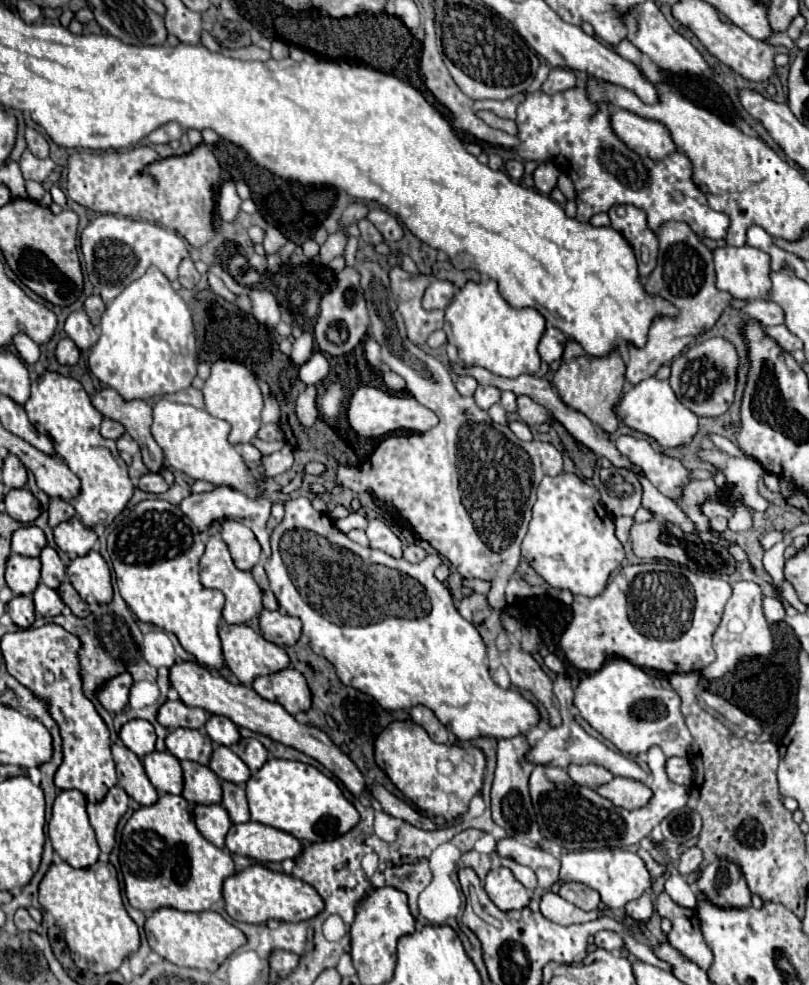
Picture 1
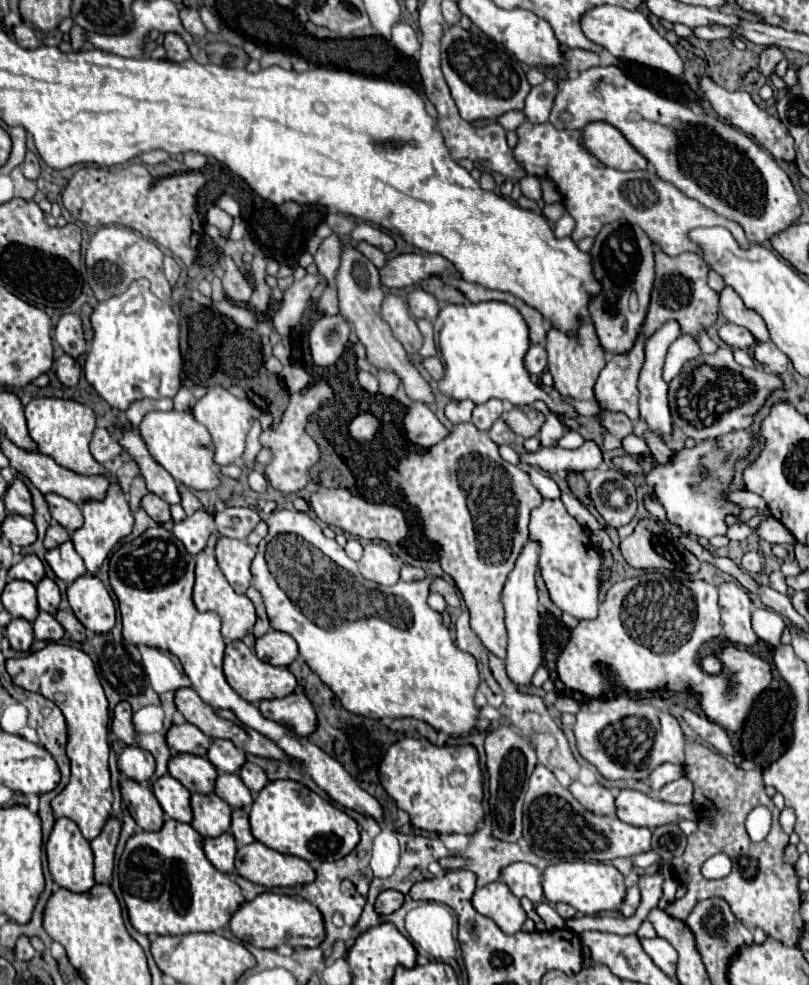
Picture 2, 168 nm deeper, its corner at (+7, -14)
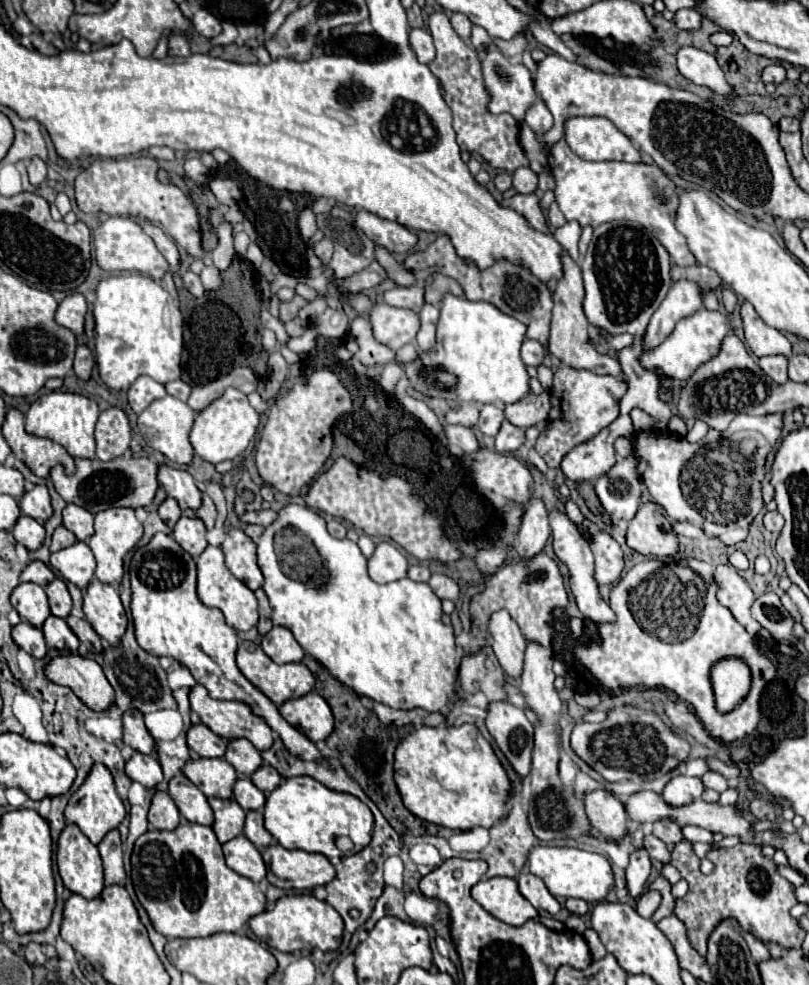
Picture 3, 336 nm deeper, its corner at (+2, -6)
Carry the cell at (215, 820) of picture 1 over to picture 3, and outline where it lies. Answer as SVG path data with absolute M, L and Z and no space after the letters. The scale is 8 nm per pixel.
M237 836L227 844L223 844L223 852L225 852L227 866L237 874L253 880L255 884L265 880L267 866L263 862L263 856L245 836Z

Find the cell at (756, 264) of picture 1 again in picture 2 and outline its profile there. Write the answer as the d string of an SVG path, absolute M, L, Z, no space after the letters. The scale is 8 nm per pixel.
M724 286L724 290L718 294L718 304L720 304L720 312L726 316L728 322L740 324L744 328L748 328L758 342L768 340L768 328L764 326L764 320L760 318L760 314L756 314L756 310L748 310L742 302L742 298L730 288Z

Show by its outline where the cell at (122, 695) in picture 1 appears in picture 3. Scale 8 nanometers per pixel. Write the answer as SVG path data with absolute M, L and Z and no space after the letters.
M127 710L123 714L123 744L141 754L151 754L155 750L155 740L145 728L143 714L139 710Z

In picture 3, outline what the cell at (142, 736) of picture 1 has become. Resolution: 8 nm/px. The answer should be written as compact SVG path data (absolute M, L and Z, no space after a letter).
M135 752L133 758L125 766L125 774L131 780L143 784L145 788L155 788L163 780L163 772L161 772L161 766L159 766L155 754L145 756L145 754Z

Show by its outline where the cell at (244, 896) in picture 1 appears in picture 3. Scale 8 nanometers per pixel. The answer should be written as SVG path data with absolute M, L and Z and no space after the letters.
M313 894L283 896L267 912L253 916L249 920L249 926L259 940L281 952L299 952L313 948L319 948L321 952L337 950L341 946L343 928L345 928L339 912L331 904L317 900Z

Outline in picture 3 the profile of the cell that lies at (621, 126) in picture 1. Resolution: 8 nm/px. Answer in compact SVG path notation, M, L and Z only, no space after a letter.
M575 116L565 120L563 138L583 160L591 162L641 162L633 142L607 118Z

